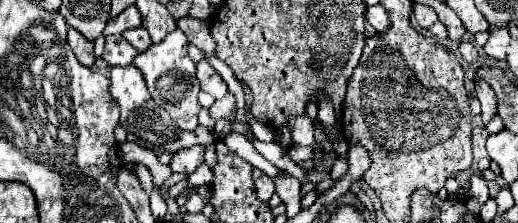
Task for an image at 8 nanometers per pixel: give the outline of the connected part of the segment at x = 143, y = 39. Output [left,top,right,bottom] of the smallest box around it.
[121,27,153,51]

